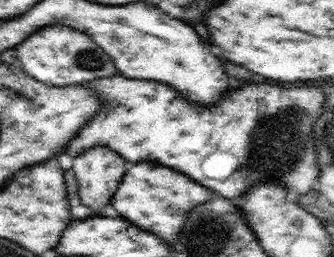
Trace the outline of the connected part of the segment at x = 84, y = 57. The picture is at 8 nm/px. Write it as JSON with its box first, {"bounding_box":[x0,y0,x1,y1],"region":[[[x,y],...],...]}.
{"bounding_box":[17,26,118,86],"region":[[[47,26],[39,32],[33,32],[23,44],[17,48],[17,64],[35,80],[53,86],[87,83],[96,79],[112,77],[118,73],[111,57],[91,37],[73,30],[69,26]]]}

